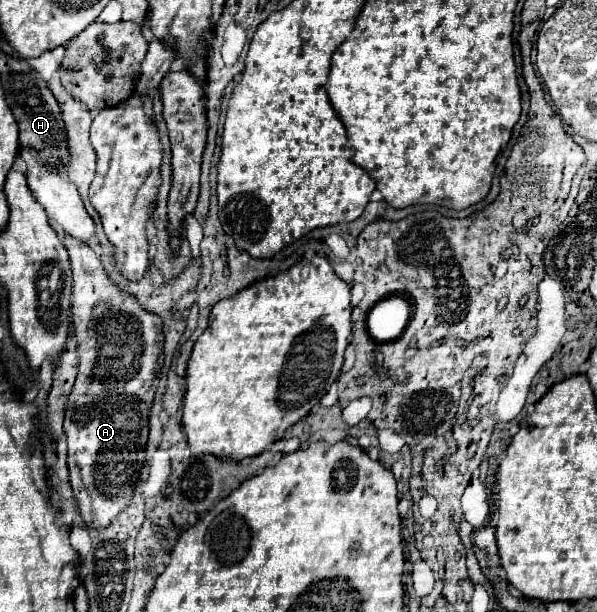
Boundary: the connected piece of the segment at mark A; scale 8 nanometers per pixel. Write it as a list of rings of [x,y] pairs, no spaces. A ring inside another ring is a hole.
[[[61,236],[63,246],[69,252],[69,260],[71,260],[71,270],[73,270],[73,322],[75,322],[75,338],[79,342],[79,378],[75,380],[75,386],[71,390],[69,402],[67,402],[67,410],[65,410],[65,434],[67,434],[67,462],[71,468],[79,470],[79,478],[83,482],[83,488],[89,492],[91,496],[91,506],[83,510],[83,520],[87,526],[107,526],[111,524],[111,520],[123,510],[123,506],[127,506],[127,502],[133,496],[133,490],[137,486],[137,478],[139,478],[139,470],[143,466],[143,456],[145,456],[145,444],[147,444],[147,420],[149,420],[149,410],[151,410],[151,402],[153,402],[153,394],[155,394],[155,382],[157,382],[157,358],[159,358],[159,350],[161,350],[161,336],[159,330],[155,326],[155,322],[161,322],[161,318],[155,318],[153,314],[147,314],[147,310],[143,310],[139,306],[139,302],[135,302],[135,298],[123,294],[105,274],[97,254],[93,252],[91,246],[87,246],[85,242],[77,240],[77,238],[69,238],[69,236]]]

